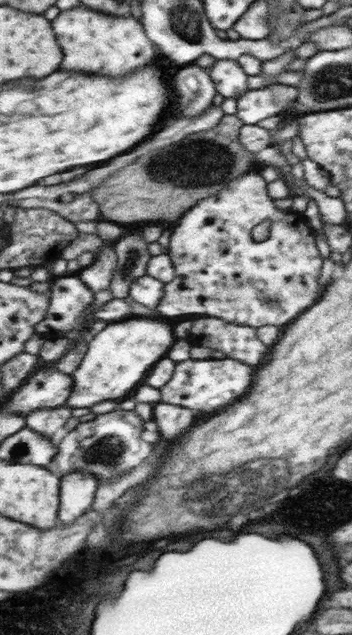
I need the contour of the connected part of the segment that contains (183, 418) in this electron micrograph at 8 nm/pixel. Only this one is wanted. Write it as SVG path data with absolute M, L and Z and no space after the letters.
M161 403L155 407L155 421L159 423L167 439L175 439L187 433L187 429L195 423L195 419L197 415L193 409L185 409L169 403Z

